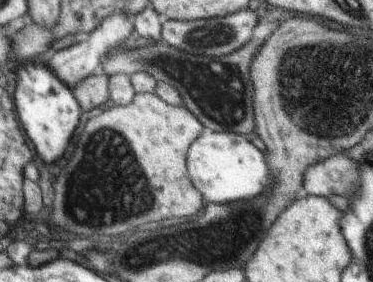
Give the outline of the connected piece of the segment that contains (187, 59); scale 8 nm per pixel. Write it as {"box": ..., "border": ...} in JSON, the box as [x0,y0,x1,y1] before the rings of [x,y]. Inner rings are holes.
{"box":[100,35,265,137],"border":[[[254,35],[253,39],[245,42],[237,51],[224,56],[192,54],[163,41],[132,50],[117,47],[102,59],[100,72],[109,78],[113,74],[130,76],[137,72],[150,73],[158,82],[174,87],[186,108],[205,128],[216,132],[237,132],[247,137],[256,126],[250,67],[265,40]]]}

